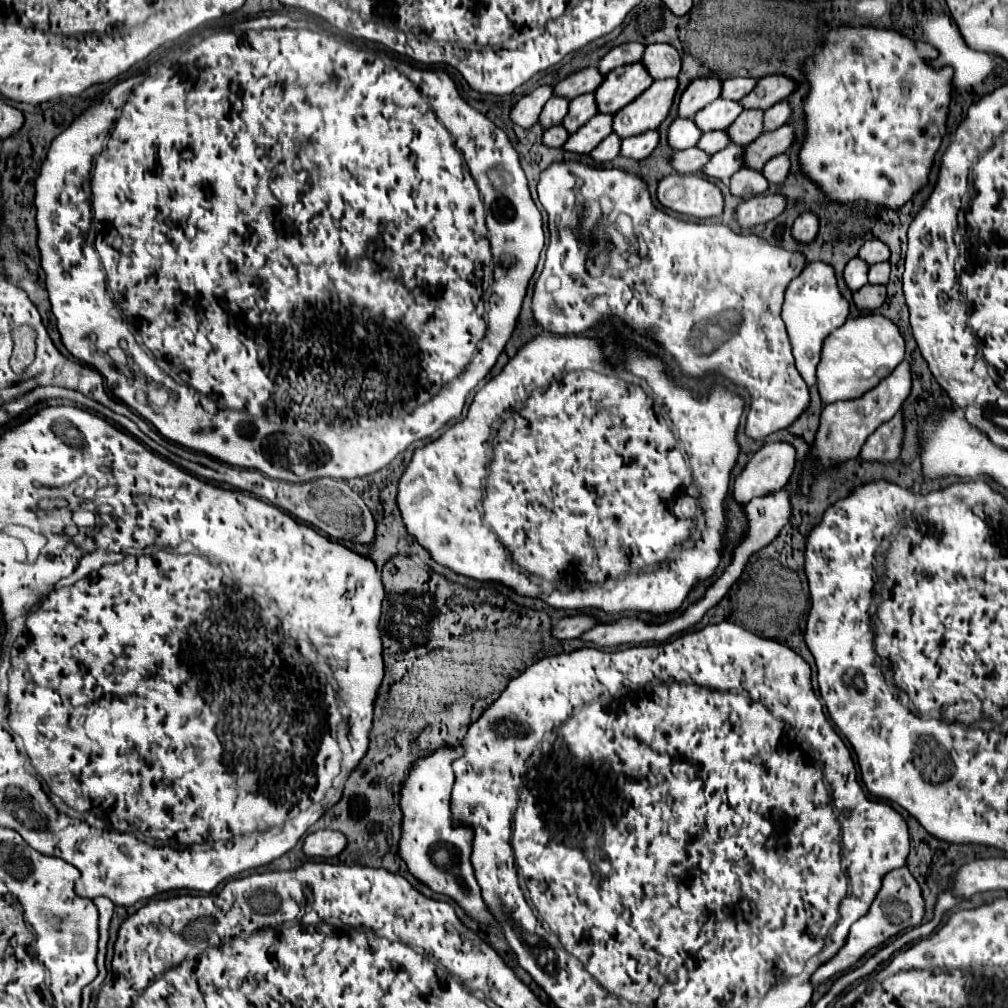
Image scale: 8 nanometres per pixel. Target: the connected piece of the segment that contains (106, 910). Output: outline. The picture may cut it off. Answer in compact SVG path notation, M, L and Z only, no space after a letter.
M95 898L93 902L99 908L99 926L107 934L109 932L109 924L111 924L111 916L113 916L113 904L107 898Z

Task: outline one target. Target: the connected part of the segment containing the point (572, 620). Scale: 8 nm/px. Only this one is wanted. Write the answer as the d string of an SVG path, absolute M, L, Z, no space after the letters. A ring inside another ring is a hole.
M573 614L573 616L565 616L561 618L555 628L553 628L553 636L559 640L565 638L579 638L581 634L585 634L587 630L591 630L591 626L599 624L599 620L593 614Z

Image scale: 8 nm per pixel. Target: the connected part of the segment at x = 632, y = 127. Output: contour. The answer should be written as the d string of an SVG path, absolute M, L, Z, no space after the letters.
M677 78L655 80L651 88L647 88L643 94L637 96L637 100L633 100L633 104L627 104L621 112L615 114L613 132L621 138L629 138L645 130L659 128L659 124L671 112L677 88Z

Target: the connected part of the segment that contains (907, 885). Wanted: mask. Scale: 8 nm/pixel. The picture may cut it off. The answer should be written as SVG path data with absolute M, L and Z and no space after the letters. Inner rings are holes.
M907 866L903 868L897 868L893 872L889 872L885 878L883 878L883 888L879 890L877 898L873 900L869 912L859 918L853 926L851 926L851 932L849 932L849 938L845 942L845 946L829 960L825 962L821 968L817 968L817 972L811 976L811 982L817 986L821 982L825 982L827 978L839 974L839 972L845 972L849 970L851 966L855 966L869 950L873 948L879 948L881 944L885 944L889 938L901 934L903 930L907 928L915 928L923 922L925 918L925 900L921 896L921 886L919 882L913 878L913 874L909 872Z

